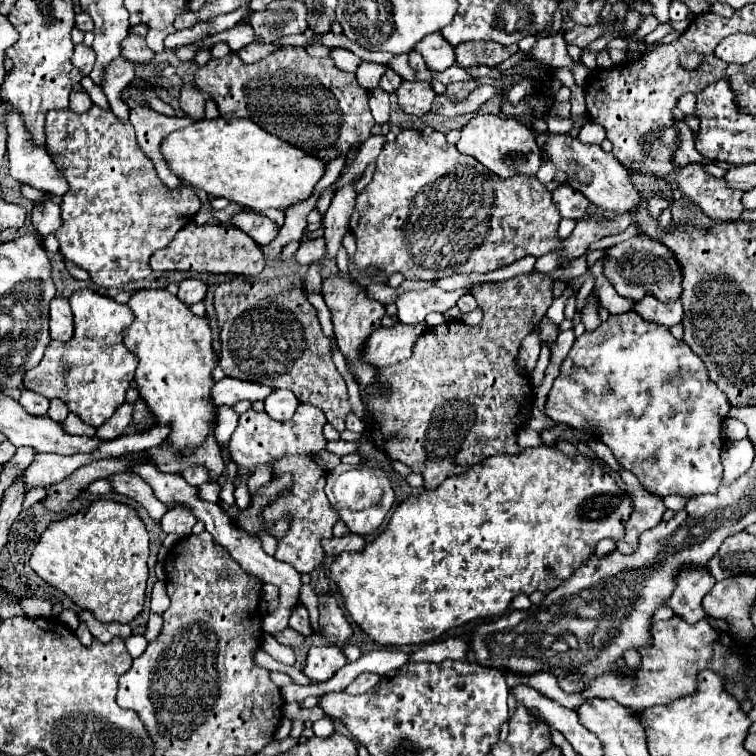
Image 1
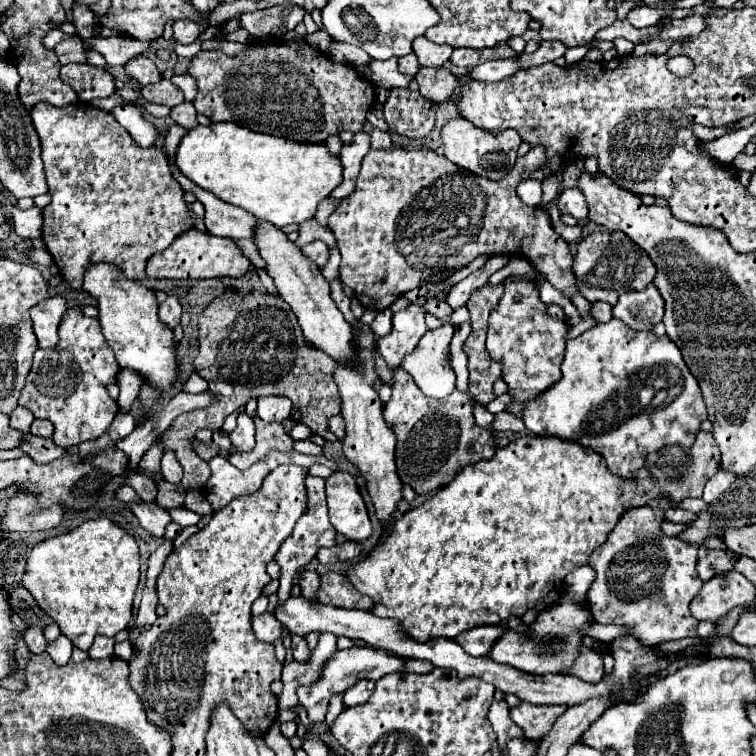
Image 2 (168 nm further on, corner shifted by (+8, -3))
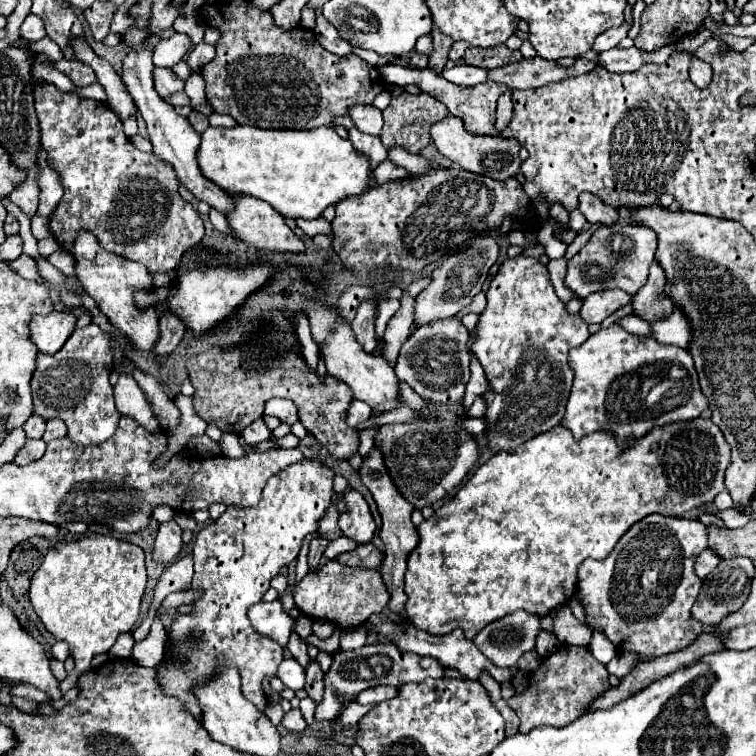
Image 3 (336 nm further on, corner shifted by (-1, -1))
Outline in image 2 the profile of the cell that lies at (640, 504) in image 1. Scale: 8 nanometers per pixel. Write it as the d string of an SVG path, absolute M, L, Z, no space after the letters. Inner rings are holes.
M652 507L632 509L626 517L618 521L608 541L594 549L588 565L596 571L596 577L586 593L592 619L602 625L624 625L628 627L628 635L638 639L642 645L652 647L664 641L682 639L682 637L698 637L696 625L698 621L690 613L690 601L700 593L702 581L696 573L696 551L698 545L686 545L680 537L668 537L662 533L660 525L664 521L664 513Z

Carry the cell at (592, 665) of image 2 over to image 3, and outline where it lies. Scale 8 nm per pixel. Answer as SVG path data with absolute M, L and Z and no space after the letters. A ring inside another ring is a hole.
M559 645L553 653L541 659L541 665L537 671L529 675L529 689L521 695L513 695L507 703L521 719L521 733L531 731L539 725L553 725L553 727L565 727L567 723L579 719L583 711L589 707L589 703L607 691L609 685L609 673L603 663L599 663L593 653L587 647L577 645ZM583 681L583 685L575 683Z

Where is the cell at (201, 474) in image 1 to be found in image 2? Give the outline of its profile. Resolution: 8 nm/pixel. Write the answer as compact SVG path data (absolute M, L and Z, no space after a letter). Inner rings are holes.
M166 449L164 455L162 455L162 473L164 473L164 479L170 481L170 483L180 483L182 479L182 465L180 461L174 457L174 451L172 449Z

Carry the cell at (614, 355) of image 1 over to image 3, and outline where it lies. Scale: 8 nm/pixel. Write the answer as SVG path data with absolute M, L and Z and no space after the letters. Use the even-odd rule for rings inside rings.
M617 323L607 329L599 329L583 345L571 349L569 367L573 369L575 379L561 425L567 427L575 439L603 431L611 433L619 447L627 447L629 443L645 437L653 427L697 419L707 409L707 397L701 393L689 351L675 345L663 345L653 337L633 335Z

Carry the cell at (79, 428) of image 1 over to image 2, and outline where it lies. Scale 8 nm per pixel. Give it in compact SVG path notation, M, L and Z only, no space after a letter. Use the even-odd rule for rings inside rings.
M24 435L22 437L22 447L18 447L18 449L22 449L36 463L54 461L56 457L60 457L64 453L64 449L54 445L52 439L42 439L42 437L34 437L34 435Z

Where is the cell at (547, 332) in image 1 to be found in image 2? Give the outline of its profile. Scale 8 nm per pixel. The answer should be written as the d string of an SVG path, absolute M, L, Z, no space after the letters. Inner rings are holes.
M518 275L504 279L504 293L498 305L490 311L486 347L490 357L502 363L502 379L512 397L510 405L506 407L508 413L522 419L526 403L560 381L560 363L568 341L568 329L570 327L566 321L546 315L546 305L540 301L532 279Z

